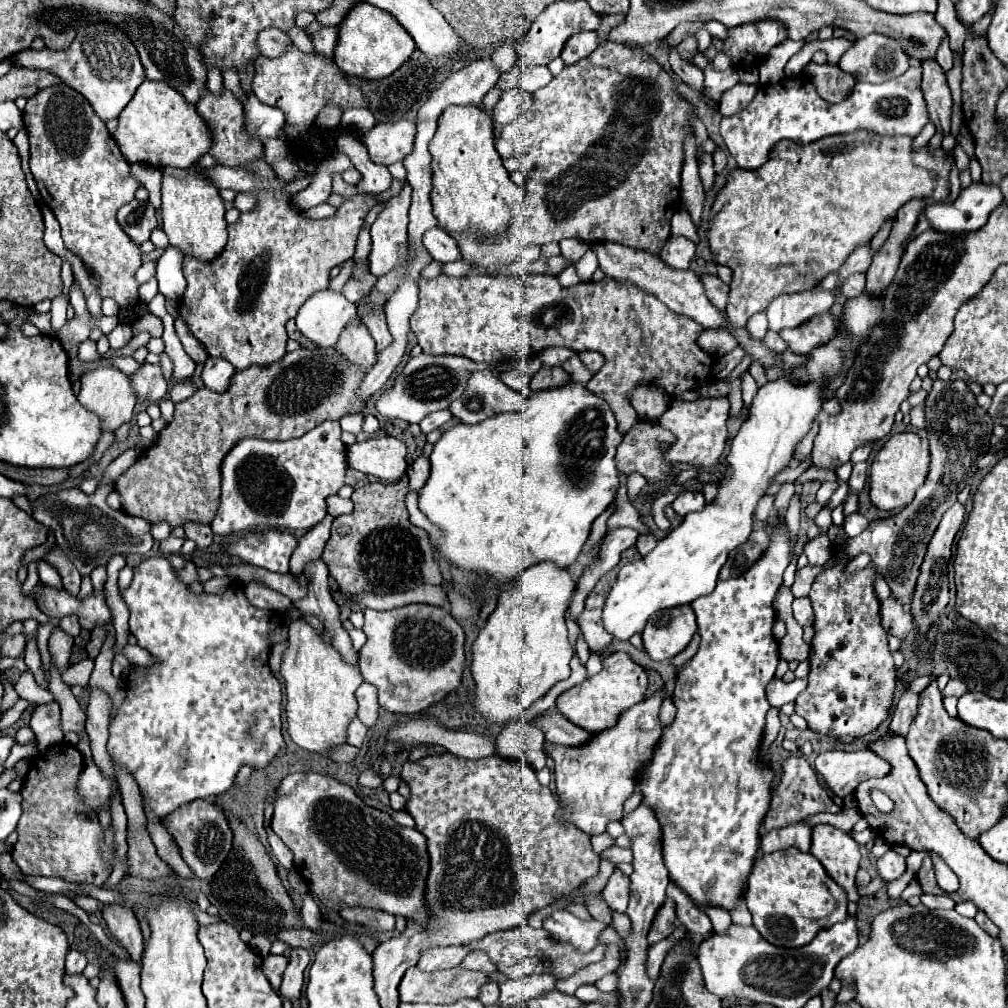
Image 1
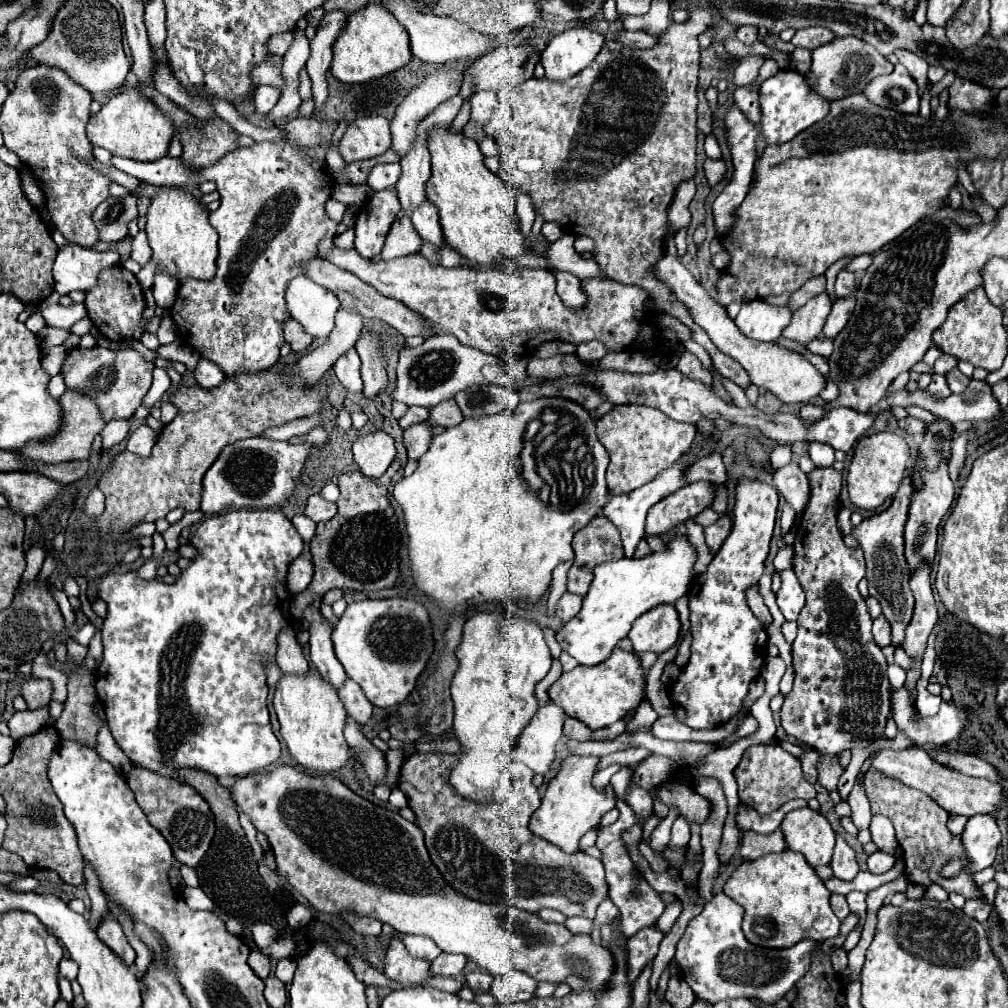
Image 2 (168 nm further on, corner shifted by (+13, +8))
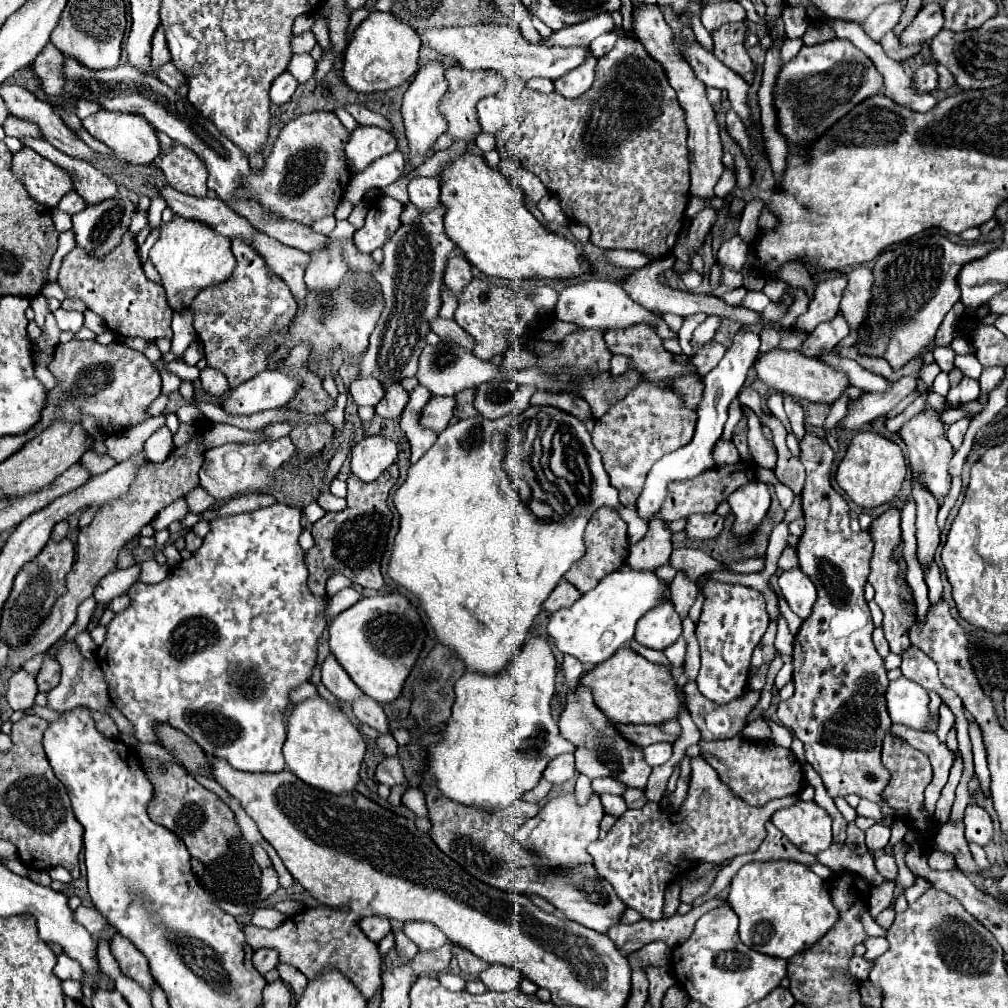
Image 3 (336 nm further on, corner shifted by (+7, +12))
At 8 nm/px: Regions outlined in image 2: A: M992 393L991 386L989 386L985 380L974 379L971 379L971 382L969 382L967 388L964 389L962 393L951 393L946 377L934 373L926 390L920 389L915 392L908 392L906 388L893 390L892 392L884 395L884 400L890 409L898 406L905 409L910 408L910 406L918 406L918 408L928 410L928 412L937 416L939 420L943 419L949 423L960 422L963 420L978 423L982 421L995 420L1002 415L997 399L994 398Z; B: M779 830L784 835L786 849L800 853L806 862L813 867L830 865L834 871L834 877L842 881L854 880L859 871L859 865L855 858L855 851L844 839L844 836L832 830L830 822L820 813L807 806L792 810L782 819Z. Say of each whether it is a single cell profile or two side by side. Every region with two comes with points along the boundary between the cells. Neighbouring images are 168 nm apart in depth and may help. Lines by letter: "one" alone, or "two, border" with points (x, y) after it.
A: two, border (926, 390), (940, 398), (945, 397), (950, 392)
B: two, border (835, 833), (833, 849), (829, 864)

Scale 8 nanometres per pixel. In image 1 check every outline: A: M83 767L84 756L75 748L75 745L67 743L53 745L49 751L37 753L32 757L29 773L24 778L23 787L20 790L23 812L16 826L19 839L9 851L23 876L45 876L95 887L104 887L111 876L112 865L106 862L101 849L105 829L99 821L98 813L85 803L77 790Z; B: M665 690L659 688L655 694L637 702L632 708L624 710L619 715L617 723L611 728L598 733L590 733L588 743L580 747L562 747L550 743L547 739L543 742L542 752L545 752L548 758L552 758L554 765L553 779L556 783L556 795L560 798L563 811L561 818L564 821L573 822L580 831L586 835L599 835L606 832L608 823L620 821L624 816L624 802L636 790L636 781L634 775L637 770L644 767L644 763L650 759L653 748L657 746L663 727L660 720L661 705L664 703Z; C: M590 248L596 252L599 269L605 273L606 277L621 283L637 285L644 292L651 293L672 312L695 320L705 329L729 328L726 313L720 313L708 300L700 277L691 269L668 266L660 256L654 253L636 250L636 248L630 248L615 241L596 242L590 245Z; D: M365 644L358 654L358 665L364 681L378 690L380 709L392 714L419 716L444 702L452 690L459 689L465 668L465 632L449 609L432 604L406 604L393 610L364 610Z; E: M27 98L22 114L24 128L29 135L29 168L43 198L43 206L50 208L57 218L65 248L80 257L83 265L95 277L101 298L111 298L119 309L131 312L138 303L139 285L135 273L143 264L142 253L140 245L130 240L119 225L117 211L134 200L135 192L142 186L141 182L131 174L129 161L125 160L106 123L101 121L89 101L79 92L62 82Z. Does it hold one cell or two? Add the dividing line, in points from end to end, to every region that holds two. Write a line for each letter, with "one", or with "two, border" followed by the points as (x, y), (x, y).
A: one
B: one
C: one
D: one
E: one

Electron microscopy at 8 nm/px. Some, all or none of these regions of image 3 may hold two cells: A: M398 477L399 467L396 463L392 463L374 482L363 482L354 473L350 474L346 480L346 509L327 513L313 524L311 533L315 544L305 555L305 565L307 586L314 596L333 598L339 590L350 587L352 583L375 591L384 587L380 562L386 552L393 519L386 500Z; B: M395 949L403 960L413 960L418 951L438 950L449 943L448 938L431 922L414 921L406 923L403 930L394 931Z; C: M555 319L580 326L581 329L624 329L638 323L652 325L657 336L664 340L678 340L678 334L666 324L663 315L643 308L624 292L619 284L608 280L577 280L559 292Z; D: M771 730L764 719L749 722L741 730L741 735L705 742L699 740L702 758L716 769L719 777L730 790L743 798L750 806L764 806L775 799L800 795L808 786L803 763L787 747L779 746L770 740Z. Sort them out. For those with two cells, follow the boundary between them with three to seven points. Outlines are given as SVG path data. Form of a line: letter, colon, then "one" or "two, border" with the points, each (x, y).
A: two, border (352, 582), (345, 576), (334, 573), (324, 586), (326, 596)
B: two, border (403, 930), (403, 933), (419, 950)
C: one
D: two, border (741, 735), (750, 740), (769, 740)

